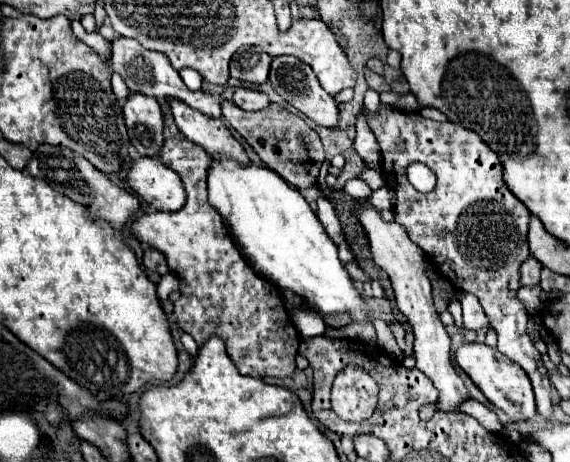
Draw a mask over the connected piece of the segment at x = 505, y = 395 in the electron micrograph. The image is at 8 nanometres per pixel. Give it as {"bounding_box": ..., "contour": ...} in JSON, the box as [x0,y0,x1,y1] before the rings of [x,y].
{"bounding_box":[456,344,536,444],"contour":[[[464,344],[456,350],[456,362],[458,366],[470,376],[470,380],[480,388],[480,392],[492,402],[496,408],[508,414],[510,424],[504,426],[504,434],[512,438],[516,444],[522,440],[522,434],[514,428],[514,422],[524,422],[530,420],[536,414],[536,402],[534,402],[534,392],[528,374],[512,360],[504,358],[498,348],[490,348],[486,344]]]}

